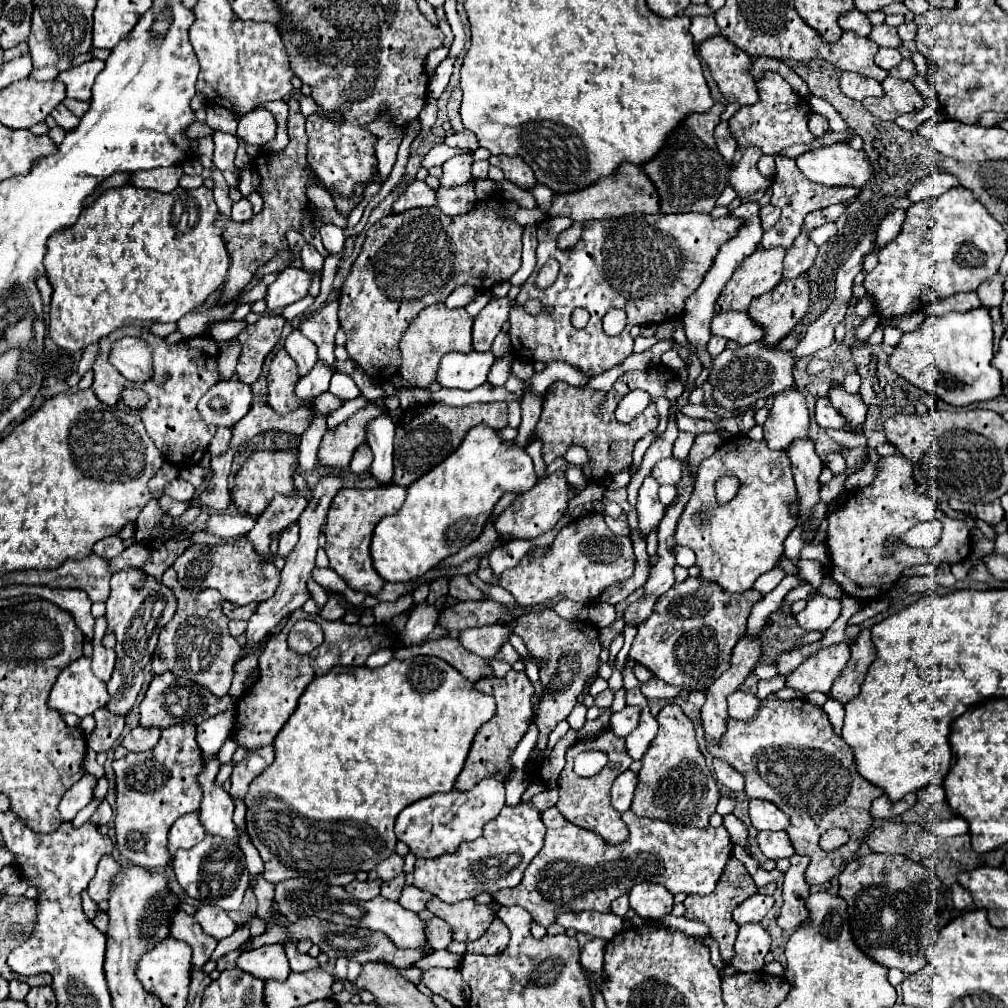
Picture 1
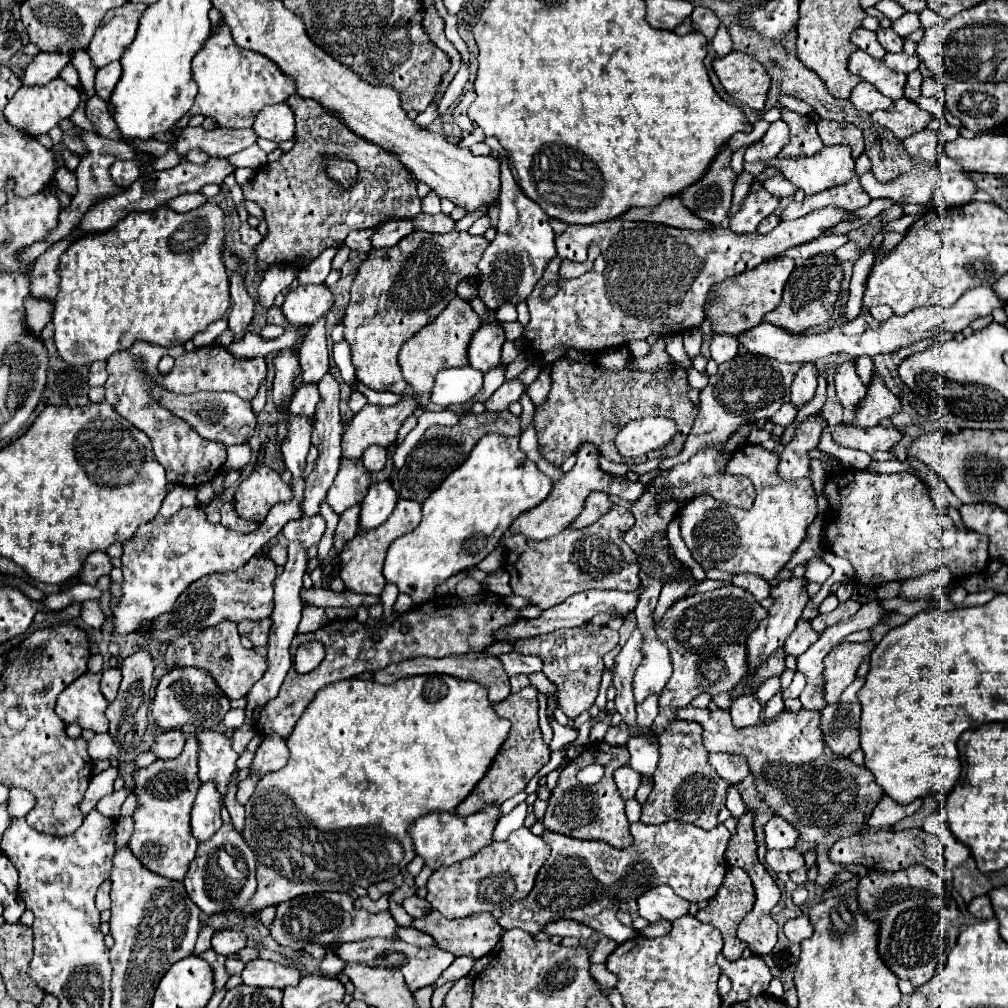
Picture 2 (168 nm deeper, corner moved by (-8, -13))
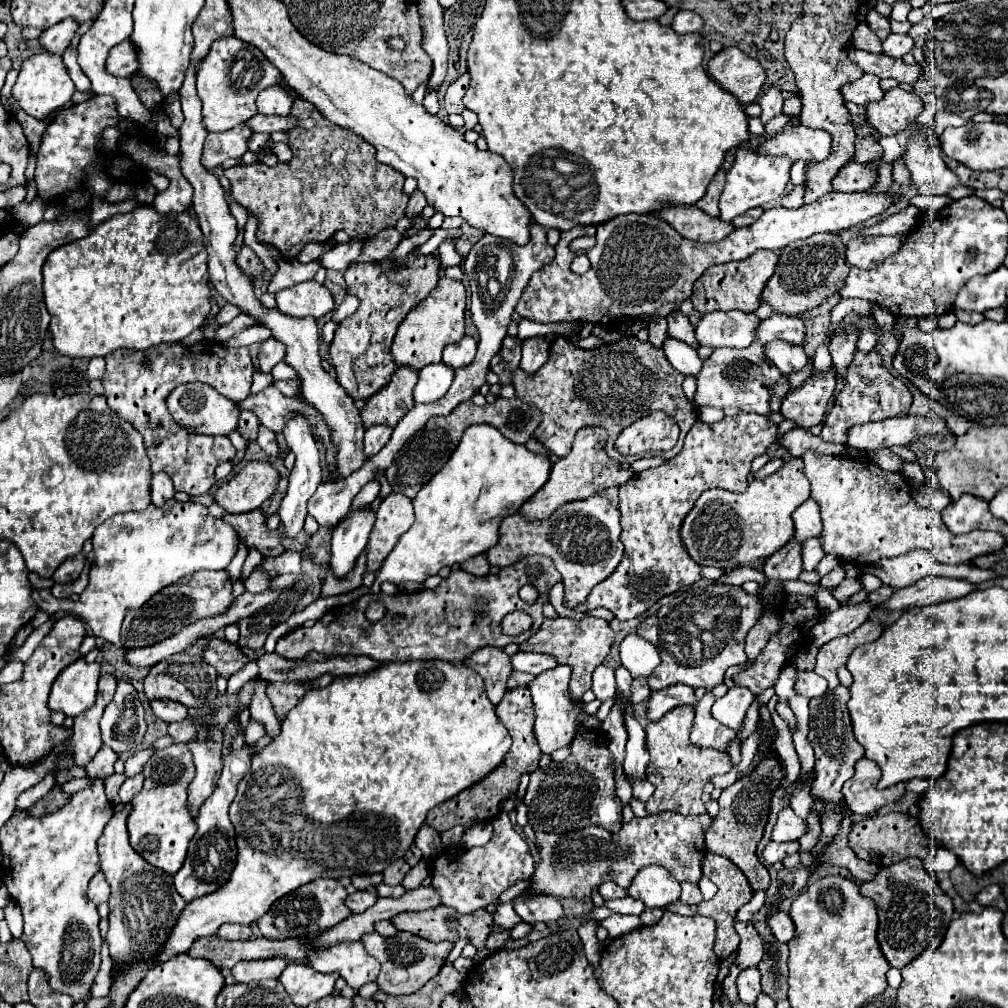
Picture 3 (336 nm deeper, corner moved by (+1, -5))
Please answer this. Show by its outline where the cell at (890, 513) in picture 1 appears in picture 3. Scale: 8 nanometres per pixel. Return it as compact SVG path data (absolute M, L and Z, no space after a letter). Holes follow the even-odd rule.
M804 452L802 460L804 460L804 476L812 484L812 498L820 504L820 514L824 524L824 530L820 534L822 548L826 554L834 554L840 560L866 566L882 558L894 558L912 552L916 548L926 548L942 564L966 564L972 558L996 552L1006 544L1000 532L972 530L966 534L952 534L942 522L938 512L916 504L916 500L910 494L910 486L900 472L888 472L870 460L858 460L850 456L824 456L814 452Z

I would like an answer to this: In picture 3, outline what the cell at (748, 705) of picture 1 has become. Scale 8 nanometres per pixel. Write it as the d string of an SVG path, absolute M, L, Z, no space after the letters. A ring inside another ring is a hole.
M732 686L720 700L714 702L712 716L720 724L724 724L732 730L738 730L742 726L742 720L746 716L746 710L750 708L752 700L754 700L754 694L748 688Z

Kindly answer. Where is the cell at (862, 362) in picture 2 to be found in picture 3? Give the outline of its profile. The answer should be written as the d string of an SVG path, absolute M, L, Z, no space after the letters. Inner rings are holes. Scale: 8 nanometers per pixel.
M874 330L862 332L858 338L858 344L856 344L856 350L858 352L870 352L870 350L874 350L874 346L876 346L876 332Z

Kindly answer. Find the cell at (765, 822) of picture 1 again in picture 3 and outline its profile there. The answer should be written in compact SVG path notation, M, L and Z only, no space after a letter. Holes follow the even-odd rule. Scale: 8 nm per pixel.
M784 808L778 814L778 820L772 828L772 840L774 842L788 842L788 840L798 840L806 832L806 822L800 820L792 808Z

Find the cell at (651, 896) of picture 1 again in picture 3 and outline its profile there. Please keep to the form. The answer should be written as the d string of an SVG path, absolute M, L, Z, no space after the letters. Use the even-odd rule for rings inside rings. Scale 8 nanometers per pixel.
M648 866L634 876L628 894L642 900L646 908L666 908L680 898L680 884L664 868Z

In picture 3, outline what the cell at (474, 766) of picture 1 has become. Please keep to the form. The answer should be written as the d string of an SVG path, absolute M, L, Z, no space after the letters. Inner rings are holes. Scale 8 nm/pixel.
M528 688L508 690L504 694L504 698L500 700L500 704L496 704L496 714L498 714L498 718L502 720L502 724L508 728L508 732L512 736L512 746L510 746L504 762L500 766L496 766L480 782L476 782L470 788L462 790L460 794L456 794L454 798L446 800L444 804L438 804L436 808L432 808L428 812L426 824L432 826L434 830L444 832L444 830L450 830L450 828L454 828L458 824L466 826L472 820L482 820L482 822L494 820L494 816L498 816L498 812L500 812L500 804L512 792L518 790L520 776L524 772L534 772L538 768L538 760L540 760L542 752L540 752L540 748L536 744L536 738L534 738L534 708L532 708L532 698L530 698Z

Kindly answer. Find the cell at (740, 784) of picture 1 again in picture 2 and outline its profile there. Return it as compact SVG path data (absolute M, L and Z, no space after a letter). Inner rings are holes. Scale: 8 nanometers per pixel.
M725 752L709 754L709 764L729 784L739 784L749 774L749 764L747 760L743 760L743 756L729 756Z

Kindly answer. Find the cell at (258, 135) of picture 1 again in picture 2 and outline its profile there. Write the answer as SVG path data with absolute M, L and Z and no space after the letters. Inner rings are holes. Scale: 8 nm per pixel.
M285 102L271 104L257 114L253 130L257 132L259 138L267 138L267 140L273 140L277 144L291 140L293 130L295 130L293 110Z

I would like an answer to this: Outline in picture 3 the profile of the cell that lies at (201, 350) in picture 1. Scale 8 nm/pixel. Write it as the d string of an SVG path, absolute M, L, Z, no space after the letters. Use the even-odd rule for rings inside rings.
M202 340L194 346L160 344L156 348L150 348L148 352L120 352L120 360L116 360L116 352L110 352L106 360L108 366L102 376L102 386L108 406L142 434L146 454L152 462L152 472L166 472L172 478L174 488L178 492L188 492L192 496L208 492L216 482L214 468L230 460L236 454L236 450L230 444L228 436L202 436L178 426L174 418L168 414L164 400L178 384L184 382L206 382L236 403L248 398L254 376L254 364L250 360L248 348L228 348L214 340ZM144 354L150 360L150 366L146 368L142 366ZM130 362L136 362L142 368L142 372L136 378L132 378L132 398L130 380L124 374Z

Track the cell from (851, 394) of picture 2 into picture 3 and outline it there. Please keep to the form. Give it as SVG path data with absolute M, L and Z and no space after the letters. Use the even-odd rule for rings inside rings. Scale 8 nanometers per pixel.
M838 332L832 340L830 340L830 354L832 354L832 362L836 370L848 370L848 364L854 358L856 352L856 332Z

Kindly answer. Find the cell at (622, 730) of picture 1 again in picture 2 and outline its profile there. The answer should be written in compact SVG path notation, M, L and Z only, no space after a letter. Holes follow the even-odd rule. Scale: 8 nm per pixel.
M651 694L649 698L645 698L641 704L637 704L637 724L641 726L651 726L655 716L657 716L657 694Z

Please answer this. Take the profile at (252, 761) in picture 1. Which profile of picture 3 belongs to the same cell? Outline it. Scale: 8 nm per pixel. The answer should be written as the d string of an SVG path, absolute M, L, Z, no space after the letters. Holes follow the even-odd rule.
M260 688L260 692L256 692L256 700L252 700L250 718L256 720L256 722L260 722L270 738L276 738L278 736L280 722L278 722L278 718L272 712L272 706L270 706L268 696L264 694L264 688Z

